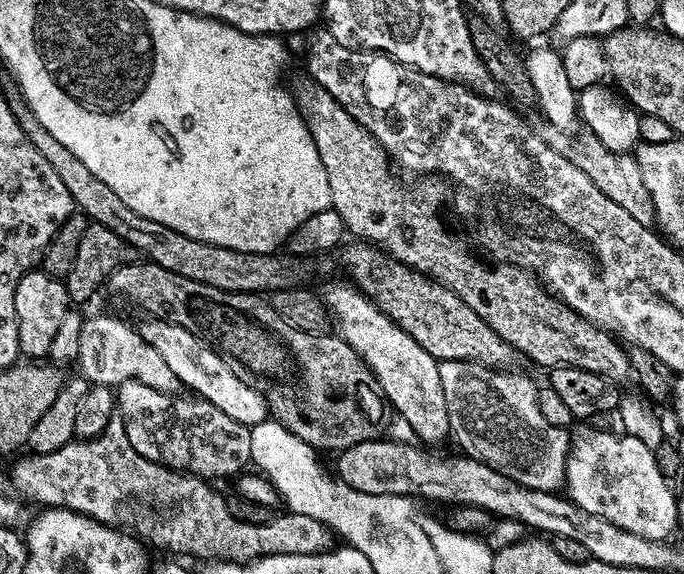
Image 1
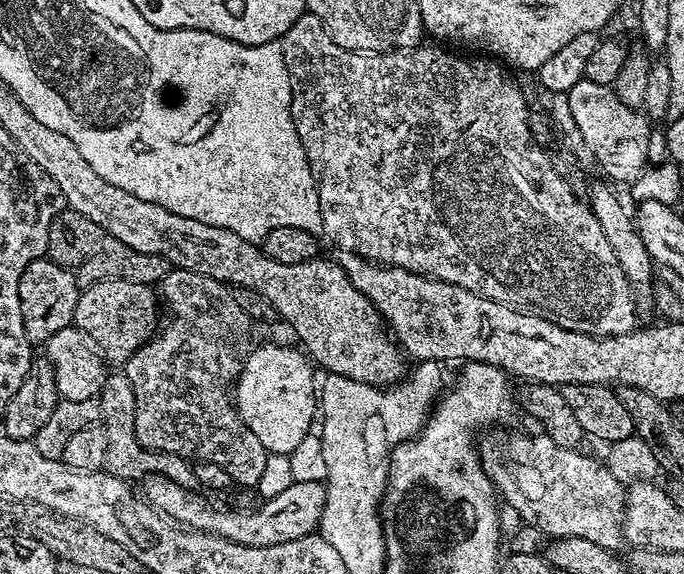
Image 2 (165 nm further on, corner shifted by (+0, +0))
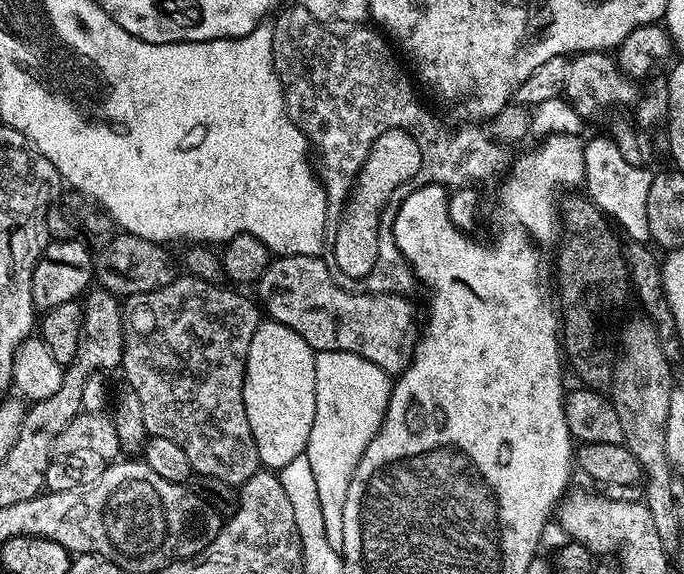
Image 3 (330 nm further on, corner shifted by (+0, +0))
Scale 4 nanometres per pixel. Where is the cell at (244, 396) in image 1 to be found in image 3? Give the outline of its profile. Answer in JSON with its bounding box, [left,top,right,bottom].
[244,319,316,470]

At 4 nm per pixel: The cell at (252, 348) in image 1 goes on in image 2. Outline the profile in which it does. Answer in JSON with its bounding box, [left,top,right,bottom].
[72,280,158,365]

